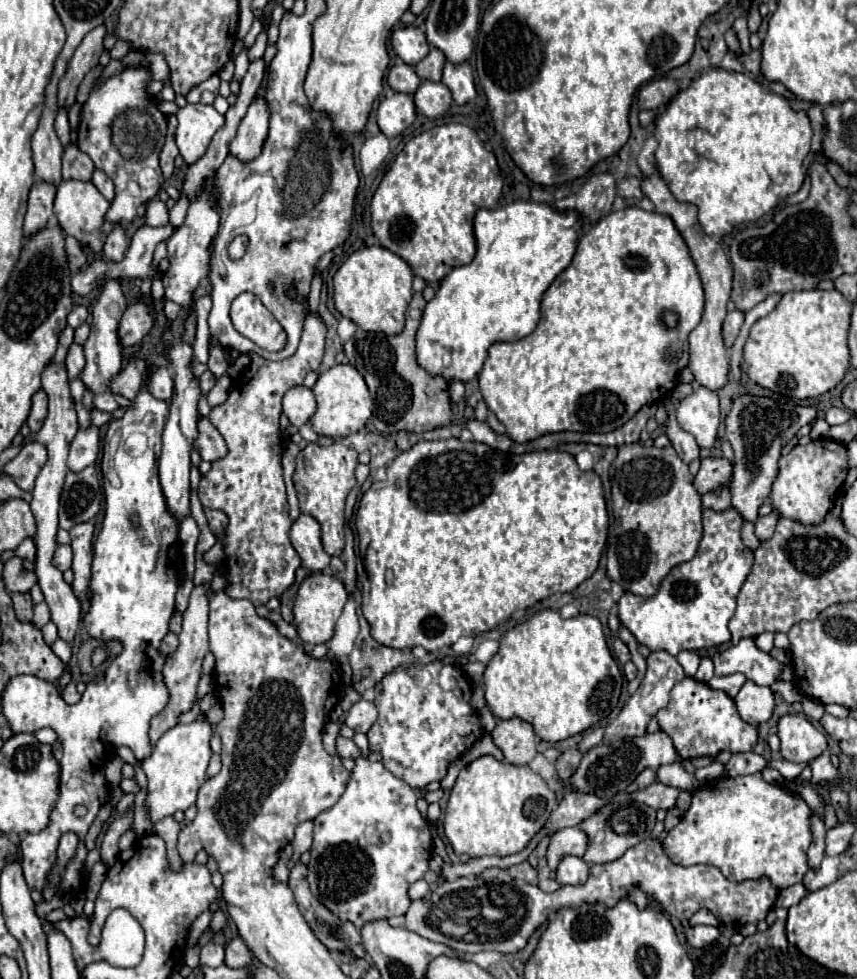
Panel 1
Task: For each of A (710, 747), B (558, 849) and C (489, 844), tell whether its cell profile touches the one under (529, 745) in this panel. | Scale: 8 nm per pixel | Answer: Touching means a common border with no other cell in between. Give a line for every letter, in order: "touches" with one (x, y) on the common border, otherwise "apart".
A: apart
B: apart
C: touches (515, 764)

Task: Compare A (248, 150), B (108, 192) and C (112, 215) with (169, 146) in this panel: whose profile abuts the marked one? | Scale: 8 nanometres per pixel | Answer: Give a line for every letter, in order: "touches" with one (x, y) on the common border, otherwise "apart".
A: apart
B: apart
C: touches (161, 150)

